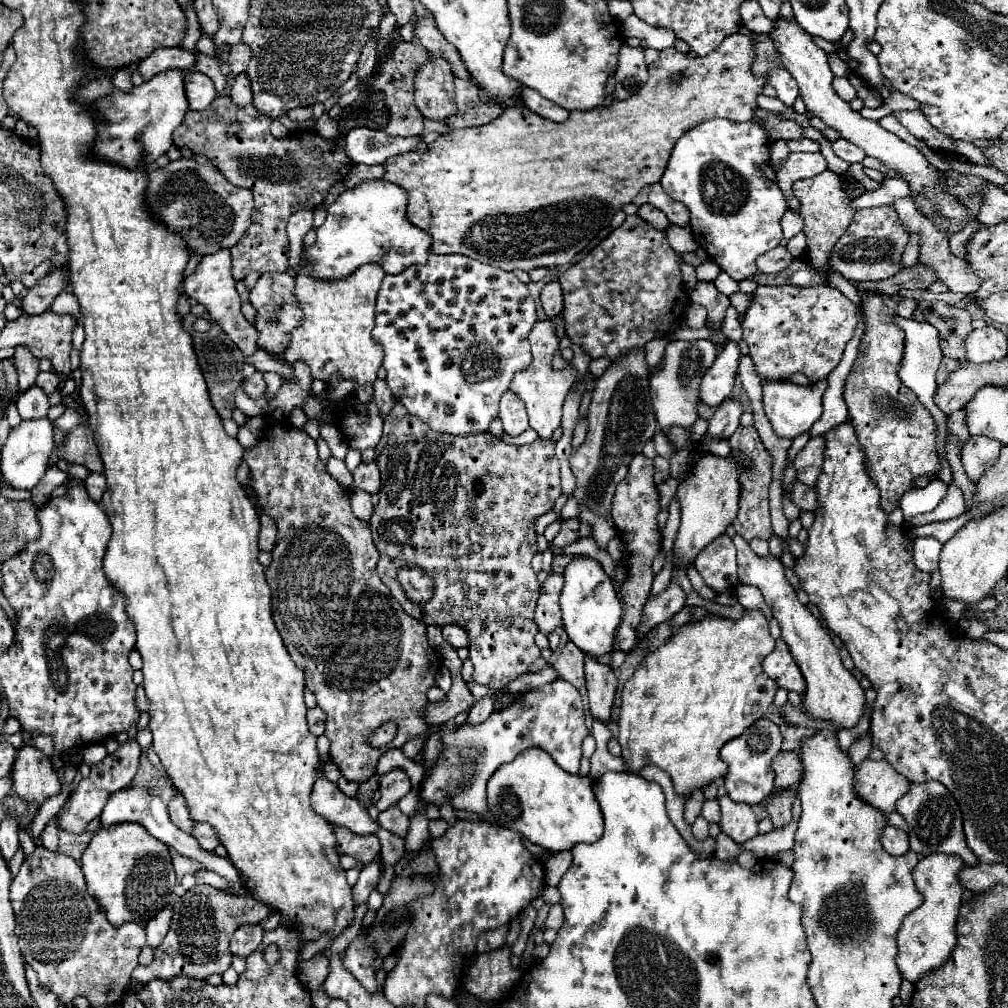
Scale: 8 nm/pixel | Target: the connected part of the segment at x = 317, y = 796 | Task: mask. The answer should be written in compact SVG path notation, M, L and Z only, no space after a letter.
M319 766L315 772L315 784L311 792L311 806L319 816L323 816L329 824L345 826L349 830L355 830L355 834L375 834L377 822L371 820L367 810L359 806L357 800L345 796L337 784L331 784L325 778L323 768Z

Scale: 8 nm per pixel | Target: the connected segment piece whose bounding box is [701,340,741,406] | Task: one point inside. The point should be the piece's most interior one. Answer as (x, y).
(717, 384)

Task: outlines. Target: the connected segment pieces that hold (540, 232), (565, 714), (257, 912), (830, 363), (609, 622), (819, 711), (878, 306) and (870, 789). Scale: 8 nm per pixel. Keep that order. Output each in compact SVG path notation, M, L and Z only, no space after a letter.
M733 34L731 38L725 38L723 44L719 48L715 48L709 56L705 58L689 58L681 52L677 52L675 48L665 48L661 50L659 58L649 66L649 78L647 82L641 86L639 92L631 94L631 98L625 100L613 100L609 106L597 106L593 110L583 110L583 112L571 112L569 118L563 124L555 124L551 120L539 118L535 112L527 110L525 106L509 106L503 110L503 114L495 120L491 120L487 126L473 126L473 128L463 128L463 130L453 130L449 134L439 136L425 154L419 152L407 152L407 154L399 154L399 156L391 156L385 162L385 180L395 182L399 186L403 186L409 194L409 206L407 206L407 218L423 228L425 232L431 234L433 238L433 252L435 254L465 254L469 258L475 258L479 262L487 262L491 266L503 268L503 270L533 270L539 266L551 268L551 266L565 266L569 264L603 228L609 226L611 218L615 216L615 212L621 210L623 204L631 202L639 190L647 184L653 182L657 184L663 176L663 170L667 166L667 160L671 156L671 150L675 146L675 142L693 126L711 120L711 118L731 118L735 122L747 122L753 118L753 110L757 108L755 98L761 92L765 80L759 76L751 74L751 62L755 56L755 48L753 42L747 34Z
M561 678L517 696L505 710L493 712L483 724L463 724L455 732L443 726L441 732L445 748L429 776L423 778L421 796L427 798L425 802L435 804L441 804L443 798L451 796L453 808L477 814L487 814L485 784L501 764L511 762L523 750L537 746L547 750L565 772L577 774L581 742L589 734L579 690Z
M195 884L179 898L179 902L173 904L173 920L165 940L155 950L155 958L149 966L137 966L133 970L131 986L137 982L147 984L153 978L171 980L177 976L189 976L205 980L211 974L223 974L231 966L233 958L229 952L229 940L233 932L243 924L259 924L269 914L273 914L271 908L257 898L251 898L251 894L237 896L217 890L209 884Z
M759 286L743 320L743 340L749 346L749 356L753 358L759 376L779 380L791 376L793 372L803 372L811 382L817 382L827 378L829 372L839 364L845 344L853 338L857 322L859 314L855 304L833 286Z
M583 554L571 556L571 562L565 566L563 576L565 586L559 604L563 612L563 626L569 640L591 656L603 656L607 652L613 652L615 632L623 616L623 608L611 576L605 574L603 566L595 558Z
M735 536L733 538L735 548L737 548L737 564L739 564L739 580L741 584L753 584L763 592L765 602L773 610L773 618L781 626L781 638L787 642L797 666L801 668L807 690L805 690L805 710L823 720L833 720L841 724L843 728L851 728L857 724L857 720L863 714L863 704L865 704L865 692L859 684L859 680L841 664L839 658L839 648L835 646L829 630L825 630L819 620L811 614L807 606L803 606L797 598L797 590L789 584L785 576L785 566L783 562L769 554L769 556L757 556L751 552L749 544Z
M877 294L861 296L867 328L859 356L847 376L845 402L859 442L869 458L871 478L881 490L881 508L889 514L899 506L901 496L915 488L917 478L937 478L943 460L937 452L937 422L897 378L899 358L903 356L903 330L891 322L895 316L895 300Z
M865 758L855 774L855 790L857 794L879 808L883 814L889 814L895 808L899 796L903 796L911 788L911 780L903 778L885 758L871 760Z

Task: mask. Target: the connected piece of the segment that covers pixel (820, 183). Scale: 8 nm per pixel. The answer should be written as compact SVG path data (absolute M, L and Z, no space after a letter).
M825 170L813 178L807 178L807 180L795 182L793 192L795 192L795 198L801 202L797 212L801 214L801 218L805 222L805 226L803 226L803 232L807 234L805 258L815 270L825 272L829 268L827 260L829 260L829 254L831 254L835 242L845 234L847 226L853 220L855 210L851 208L851 198L841 186L841 176L831 170Z

